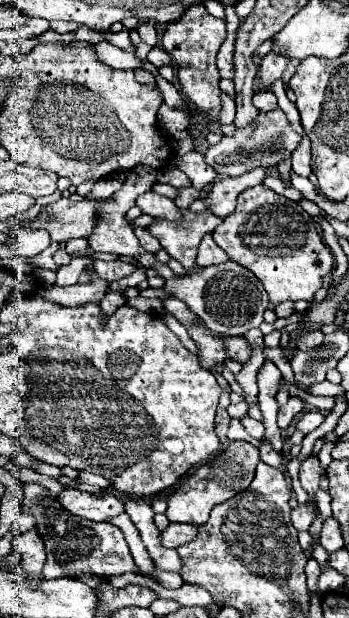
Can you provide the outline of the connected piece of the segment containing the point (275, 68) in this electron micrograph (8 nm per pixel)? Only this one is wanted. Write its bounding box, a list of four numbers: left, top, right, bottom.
[256,52,288,92]

